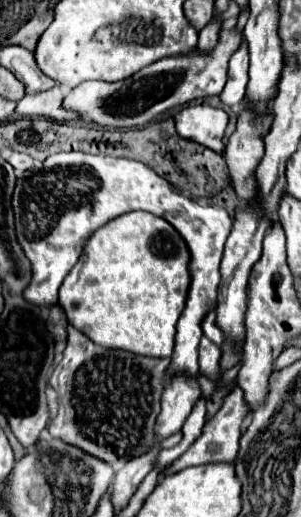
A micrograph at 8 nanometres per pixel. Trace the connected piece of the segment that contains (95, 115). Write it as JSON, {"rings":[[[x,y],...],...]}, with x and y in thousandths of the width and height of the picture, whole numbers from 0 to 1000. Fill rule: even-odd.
{"rings":[[[734,56],[728,83],[708,103],[668,106],[654,95],[641,106],[621,110],[548,110],[429,153],[389,157],[389,161],[349,161],[349,157],[282,157],[262,161],[236,180],[216,188],[216,211],[256,215],[276,234],[336,242],[336,246],[389,246],[389,250],[429,250],[429,246],[468,246],[508,234],[515,226],[542,222],[548,215],[568,215],[581,207],[601,207],[641,191],[688,188],[688,184],[728,184],[741,176],[741,164],[754,157],[754,122],[767,106],[787,99],[807,68],[781,56],[748,60]]]}

